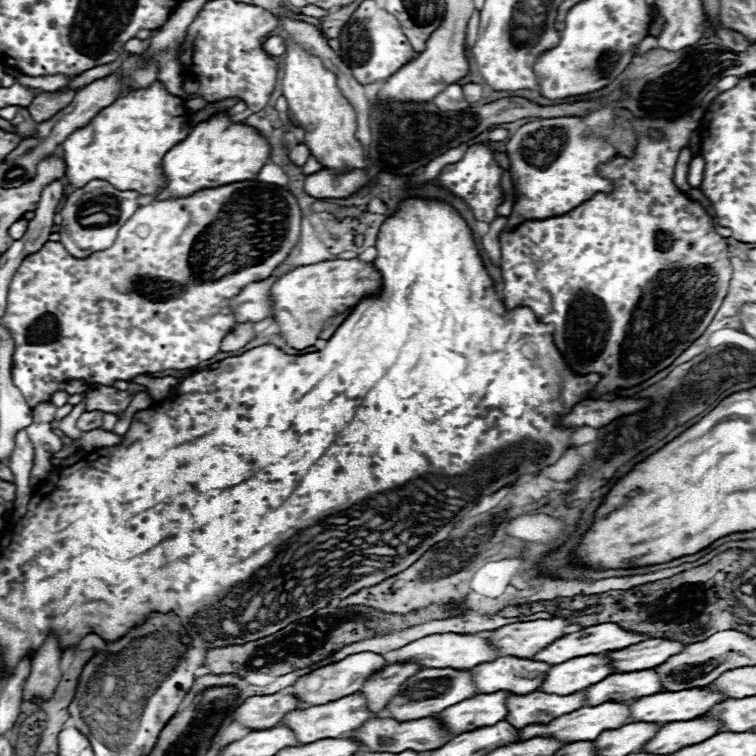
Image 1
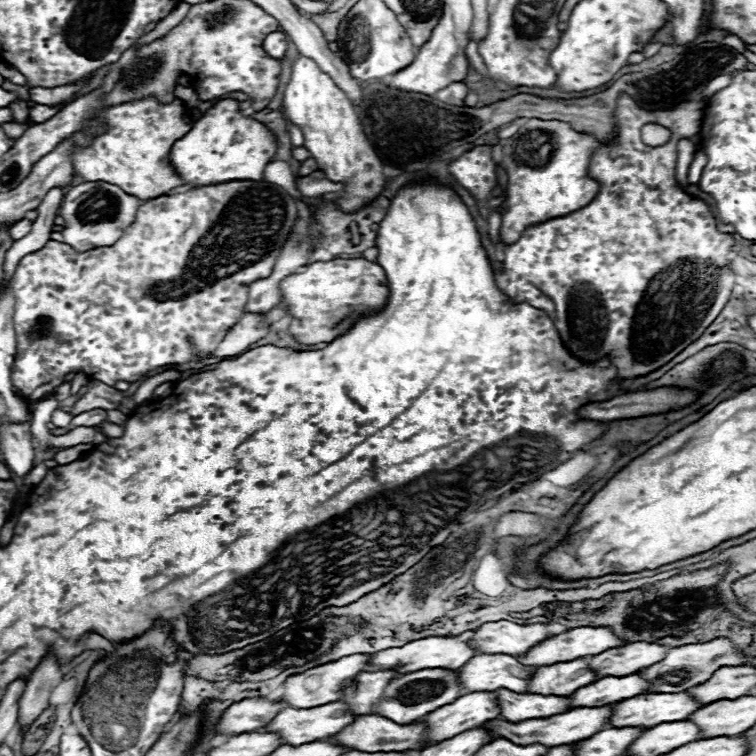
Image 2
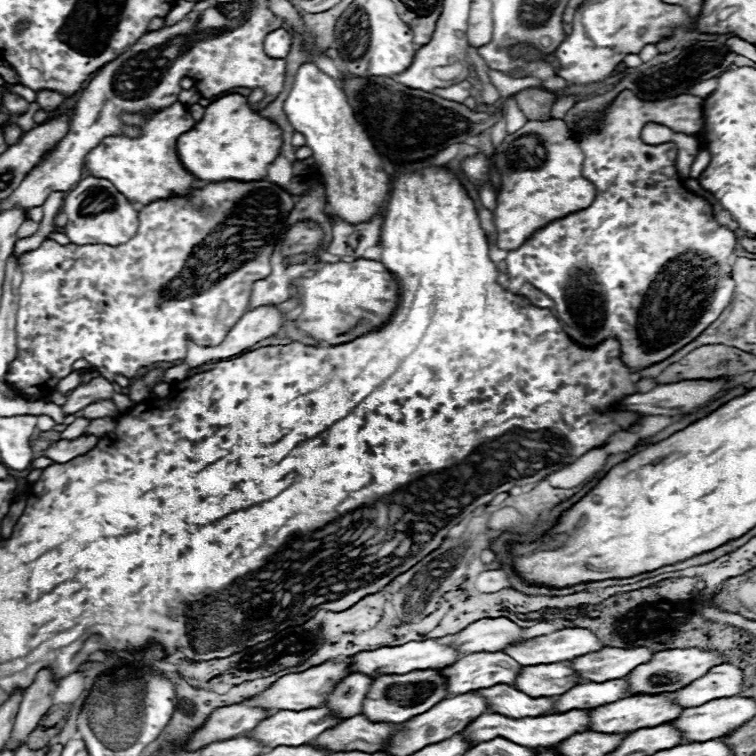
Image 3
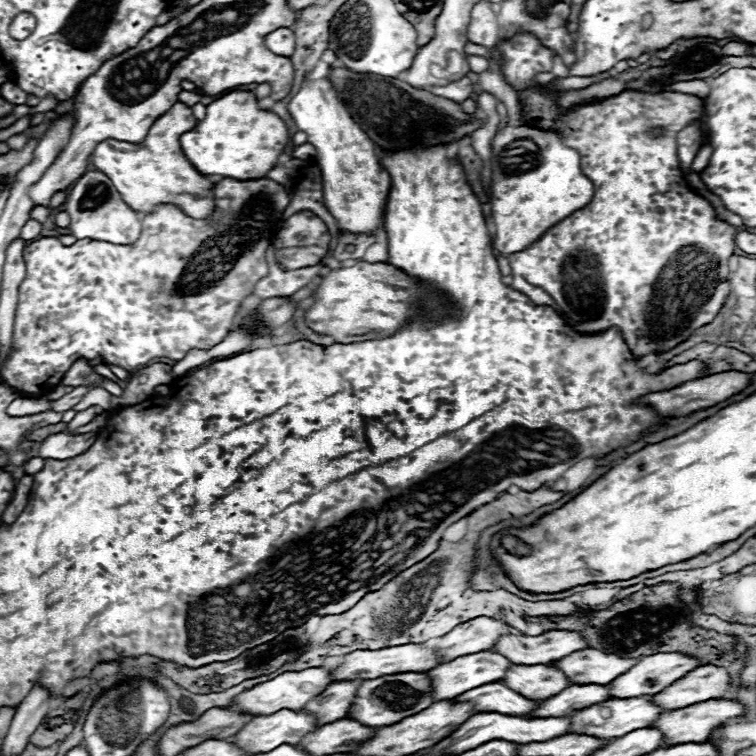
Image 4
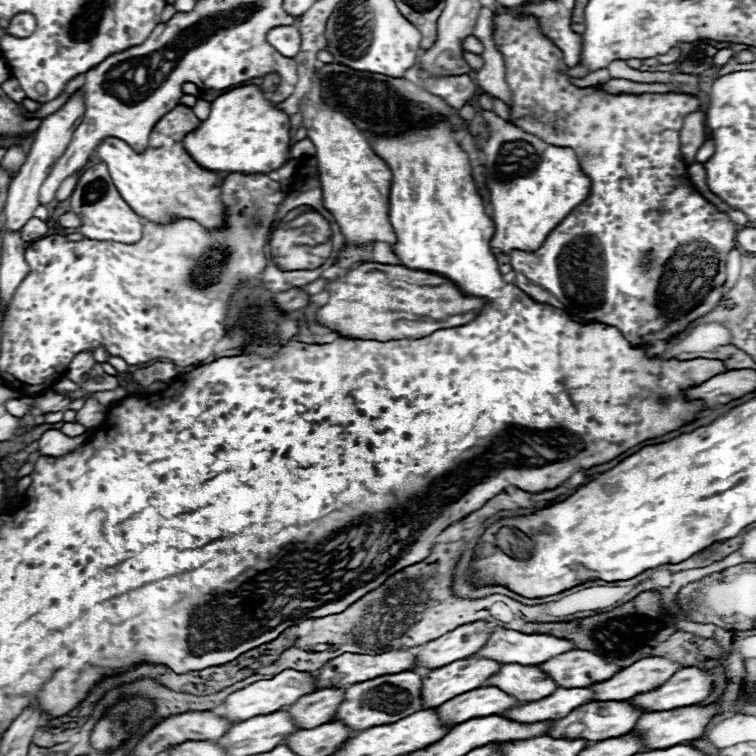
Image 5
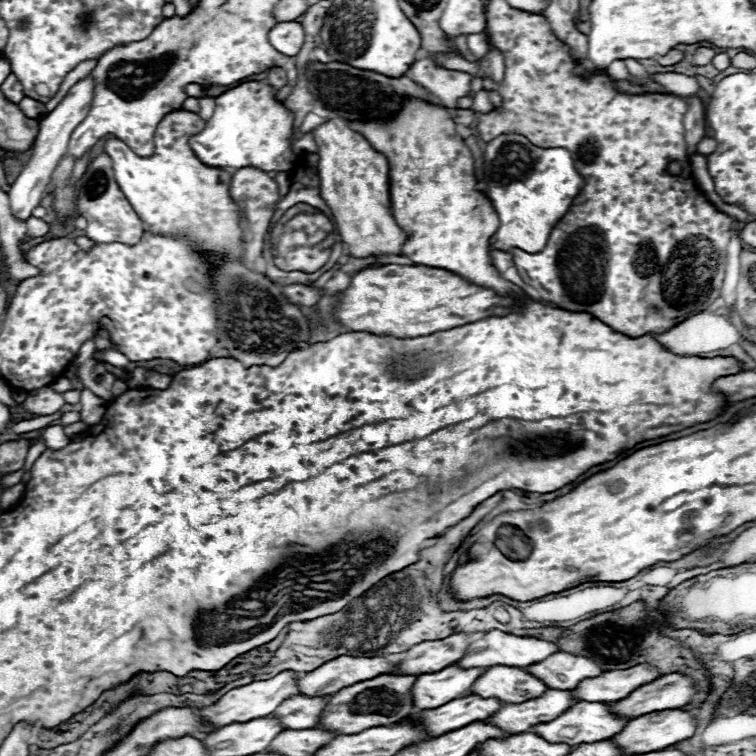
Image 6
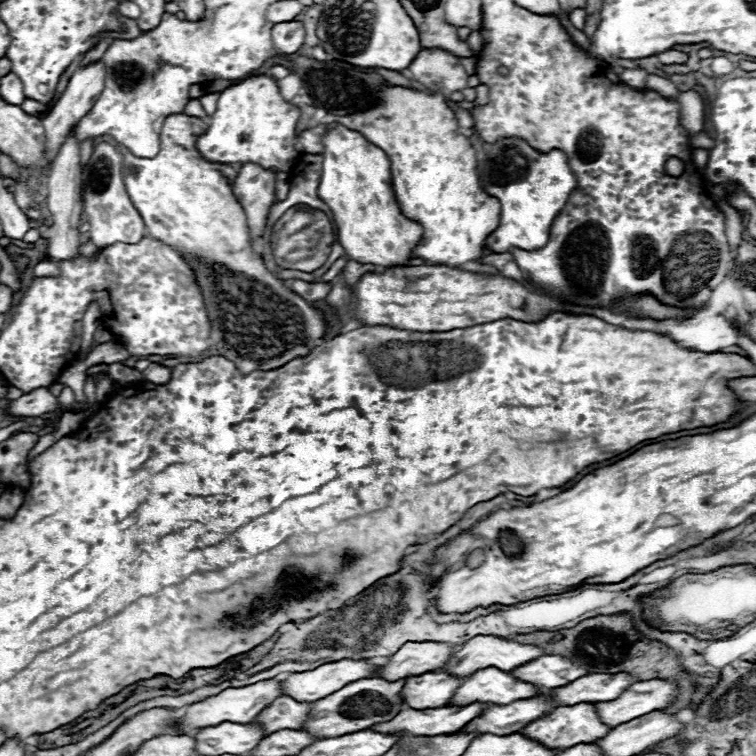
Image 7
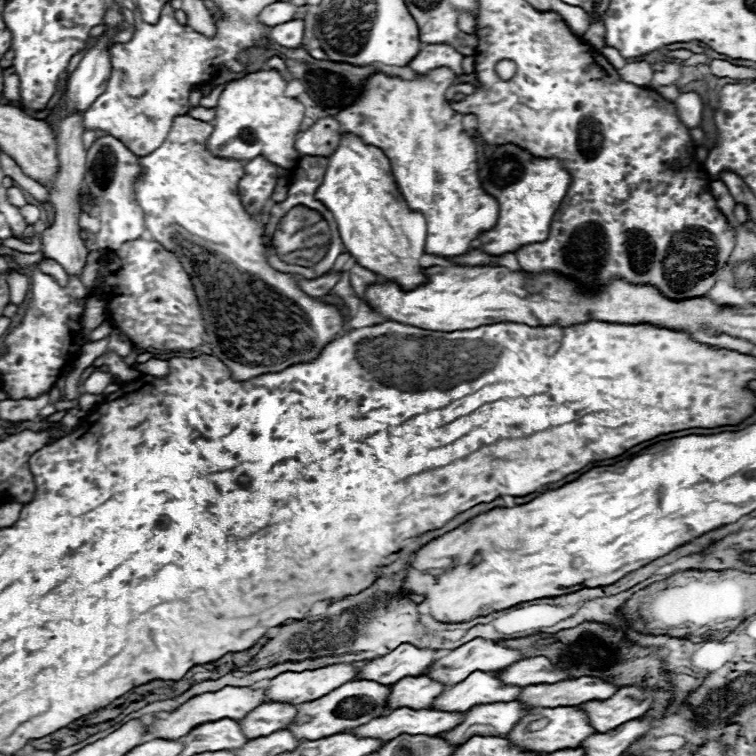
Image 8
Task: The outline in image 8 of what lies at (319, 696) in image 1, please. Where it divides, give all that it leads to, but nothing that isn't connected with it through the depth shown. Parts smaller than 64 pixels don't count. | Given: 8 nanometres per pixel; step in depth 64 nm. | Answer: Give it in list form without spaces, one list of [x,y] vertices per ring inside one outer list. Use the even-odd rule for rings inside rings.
[[[224,686],[218,692],[206,692],[200,696],[190,698],[188,702],[184,702],[182,706],[178,706],[176,710],[164,714],[164,716],[154,716],[146,728],[146,740],[154,740],[154,738],[162,738],[162,740],[176,740],[184,734],[188,734],[192,728],[204,724],[204,722],[216,722],[222,718],[232,718],[232,720],[240,720],[244,718],[250,710],[254,710],[256,706],[262,704],[264,692],[262,688],[256,686],[246,686],[246,688],[238,688],[238,686]]]

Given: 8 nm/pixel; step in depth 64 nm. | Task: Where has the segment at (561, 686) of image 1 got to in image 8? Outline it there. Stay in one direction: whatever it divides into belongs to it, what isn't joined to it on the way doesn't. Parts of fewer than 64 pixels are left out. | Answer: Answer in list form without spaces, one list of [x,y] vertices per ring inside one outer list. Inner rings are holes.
[[[472,672],[466,680],[444,688],[428,708],[442,708],[442,712],[466,712],[476,704],[510,702],[520,694],[520,686],[506,686],[492,672]]]

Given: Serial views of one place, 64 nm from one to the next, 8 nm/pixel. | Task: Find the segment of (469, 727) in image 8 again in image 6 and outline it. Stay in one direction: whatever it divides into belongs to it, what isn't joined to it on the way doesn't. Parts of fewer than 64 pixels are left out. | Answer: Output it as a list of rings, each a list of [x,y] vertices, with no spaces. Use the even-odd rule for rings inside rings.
[[[548,690],[538,698],[520,702],[520,704],[504,704],[498,712],[484,718],[482,722],[494,724],[508,734],[526,732],[530,726],[538,722],[550,722],[560,716],[574,702],[570,700],[570,692],[566,690]]]

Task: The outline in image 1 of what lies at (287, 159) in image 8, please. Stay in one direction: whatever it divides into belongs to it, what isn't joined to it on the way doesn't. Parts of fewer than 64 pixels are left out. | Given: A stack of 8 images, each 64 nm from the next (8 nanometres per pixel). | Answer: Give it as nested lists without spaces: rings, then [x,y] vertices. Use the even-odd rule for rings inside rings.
[[[218,112],[208,120],[196,124],[192,132],[170,148],[162,160],[162,170],[168,180],[170,198],[180,198],[194,194],[202,188],[216,188],[232,182],[254,180],[270,156],[268,140],[258,134],[252,126],[242,122],[232,122],[226,112]]]

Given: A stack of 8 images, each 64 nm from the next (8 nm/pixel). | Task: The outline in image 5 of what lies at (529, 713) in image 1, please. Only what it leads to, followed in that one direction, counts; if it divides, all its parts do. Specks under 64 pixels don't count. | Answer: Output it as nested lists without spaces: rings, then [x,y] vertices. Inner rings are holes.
[[[476,688],[466,694],[460,694],[438,708],[438,718],[444,726],[462,724],[474,716],[492,716],[502,714],[504,710],[518,706],[520,702],[498,688]]]

